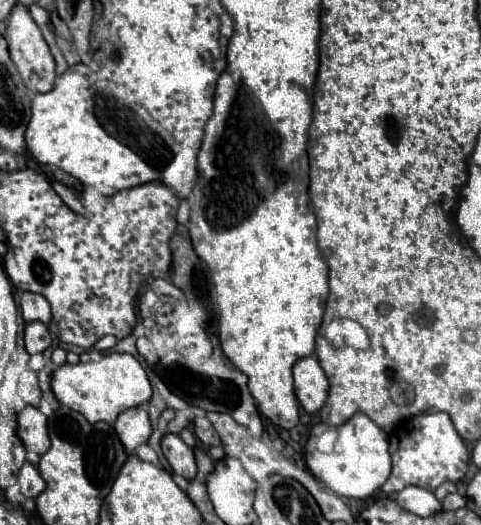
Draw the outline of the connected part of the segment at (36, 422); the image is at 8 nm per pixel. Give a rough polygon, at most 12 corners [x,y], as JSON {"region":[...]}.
{"region":[[35,406],[17,412],[17,438],[37,464],[51,446],[47,416]]}

